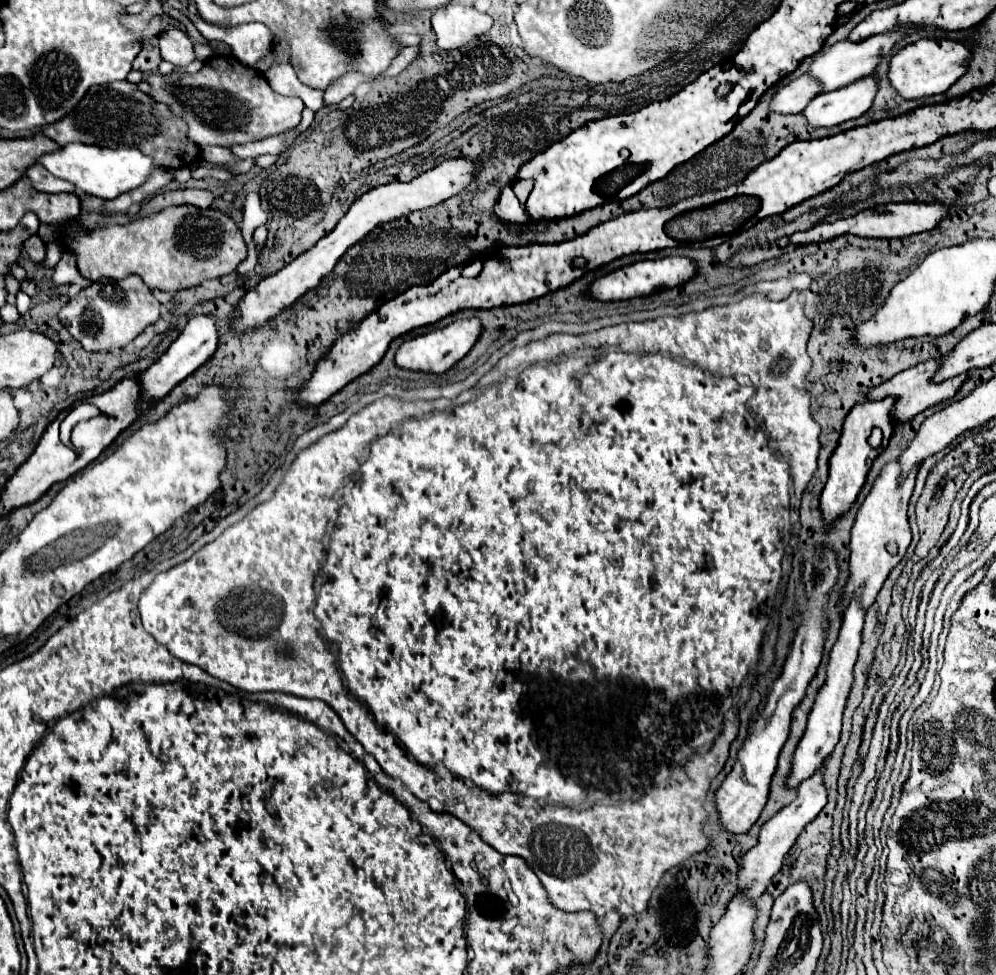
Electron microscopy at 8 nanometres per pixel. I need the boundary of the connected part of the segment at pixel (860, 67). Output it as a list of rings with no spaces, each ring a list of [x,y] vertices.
[[[908,28],[908,32],[882,32],[880,36],[870,36],[868,40],[862,40],[860,44],[852,44],[850,40],[842,40],[842,42],[834,44],[832,48],[828,48],[826,52],[818,54],[816,60],[812,62],[808,74],[816,76],[824,84],[824,92],[838,90],[838,88],[842,88],[842,86],[846,86],[858,78],[870,76],[876,70],[880,58],[886,56],[894,48],[894,44],[898,44],[902,38],[910,36],[912,30],[914,28]]]

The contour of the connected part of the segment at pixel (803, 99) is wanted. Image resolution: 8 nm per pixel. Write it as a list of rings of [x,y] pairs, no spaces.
[[[802,74],[800,78],[782,86],[780,92],[776,92],[770,108],[778,114],[798,114],[818,94],[820,94],[820,82],[812,80],[812,76],[808,76],[808,74]]]

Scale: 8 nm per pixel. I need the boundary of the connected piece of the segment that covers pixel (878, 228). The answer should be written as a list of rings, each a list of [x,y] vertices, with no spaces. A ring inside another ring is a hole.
[[[904,202],[904,204],[886,204],[886,206],[876,206],[878,210],[866,210],[860,212],[852,218],[842,218],[836,222],[822,222],[816,228],[810,228],[806,232],[796,232],[788,238],[782,238],[778,242],[778,246],[786,246],[786,244],[810,244],[810,242],[824,242],[824,240],[832,240],[836,236],[842,234],[854,234],[854,236],[866,236],[866,238],[904,238],[904,236],[912,236],[918,232],[926,232],[926,230],[934,230],[946,216],[948,216],[948,208],[944,208],[944,204],[920,204],[920,202]]]

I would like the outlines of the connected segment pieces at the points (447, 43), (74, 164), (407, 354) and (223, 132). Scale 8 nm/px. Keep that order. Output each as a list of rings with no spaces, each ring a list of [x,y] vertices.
[[[448,4],[432,14],[432,28],[438,36],[438,48],[456,50],[486,34],[492,28],[492,18],[472,6]]]
[[[68,144],[60,148],[58,152],[44,154],[40,158],[40,164],[52,172],[54,176],[72,182],[78,190],[84,194],[102,198],[102,200],[112,200],[124,192],[130,192],[138,188],[140,184],[146,182],[146,178],[152,172],[152,158],[142,154],[138,148],[102,148],[94,144]]]
[[[470,318],[470,320],[456,320],[446,328],[416,336],[412,340],[402,342],[402,346],[396,350],[394,356],[394,364],[398,368],[410,370],[410,372],[434,372],[434,374],[444,374],[446,370],[450,370],[458,360],[462,360],[470,348],[476,344],[480,336],[480,322],[478,318]]]
[[[214,56],[196,74],[184,76],[176,84],[168,84],[164,76],[152,74],[146,78],[152,86],[150,96],[170,106],[170,110],[188,122],[188,138],[198,146],[246,144],[282,134],[300,124],[304,102],[288,98],[270,88],[264,74],[240,64],[234,56]]]

